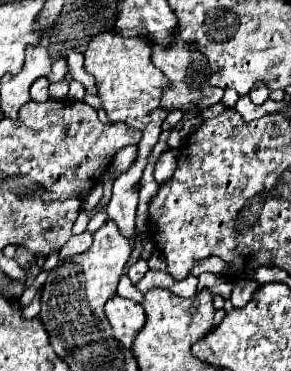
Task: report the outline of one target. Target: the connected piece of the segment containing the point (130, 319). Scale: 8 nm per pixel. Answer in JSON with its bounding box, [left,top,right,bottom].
[106,296,146,350]

